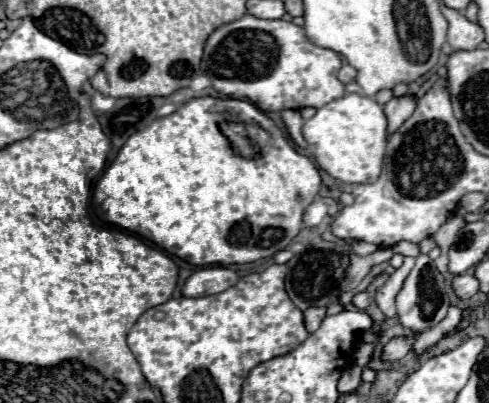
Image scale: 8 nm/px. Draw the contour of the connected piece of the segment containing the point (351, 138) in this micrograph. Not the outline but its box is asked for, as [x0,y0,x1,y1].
[302,93,386,183]

